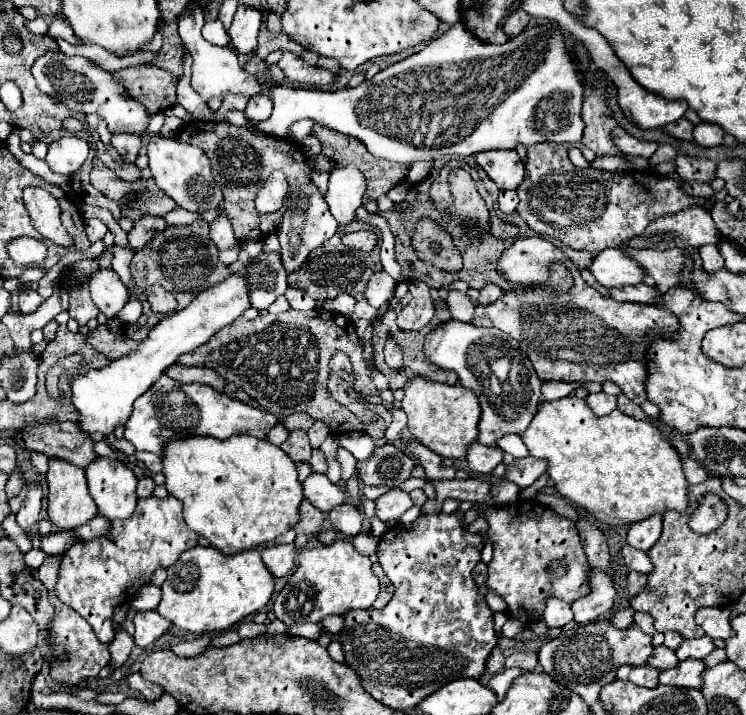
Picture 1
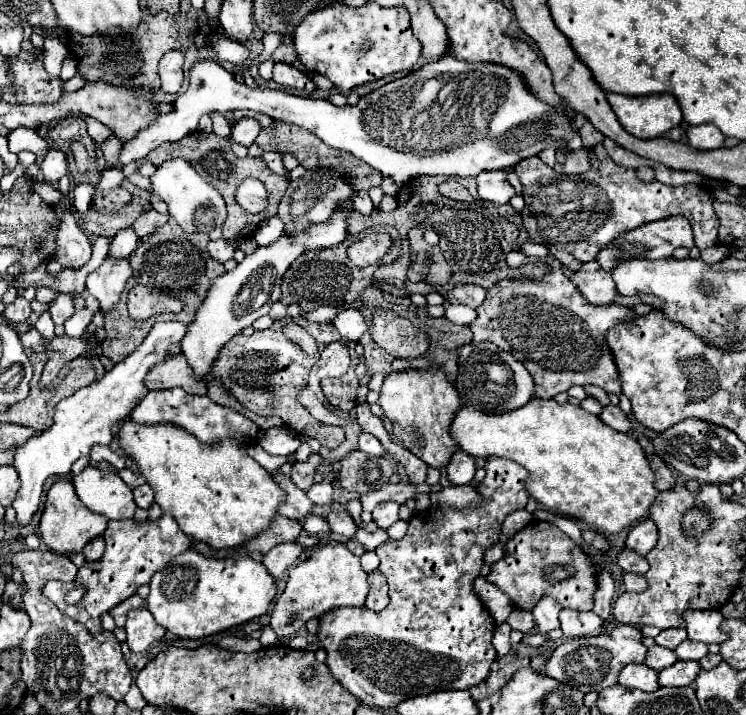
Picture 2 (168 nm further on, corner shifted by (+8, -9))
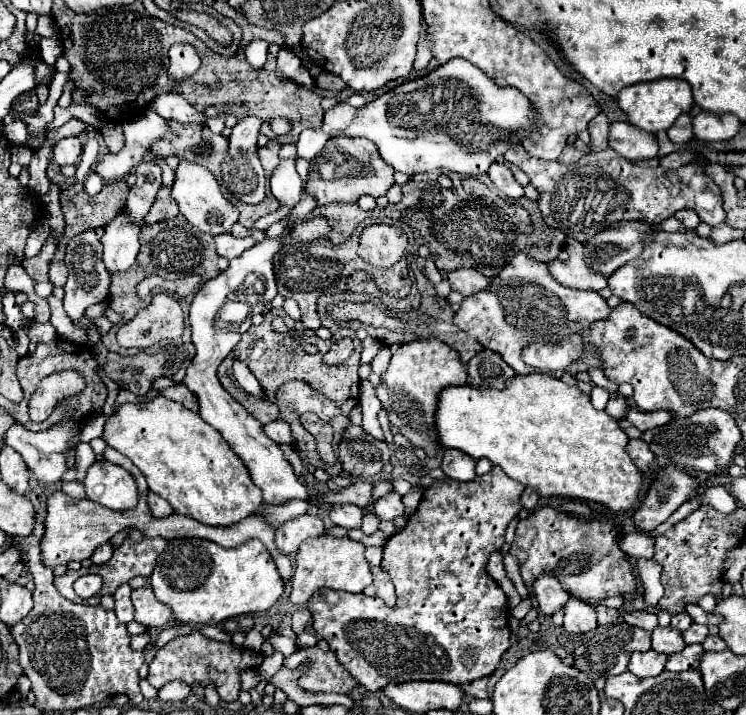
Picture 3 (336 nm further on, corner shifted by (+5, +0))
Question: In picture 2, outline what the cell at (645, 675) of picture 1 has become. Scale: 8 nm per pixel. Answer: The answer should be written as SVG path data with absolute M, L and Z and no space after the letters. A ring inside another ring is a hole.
M626 665L620 671L618 683L628 689L640 689L640 691L656 691L658 689L658 673L646 665Z

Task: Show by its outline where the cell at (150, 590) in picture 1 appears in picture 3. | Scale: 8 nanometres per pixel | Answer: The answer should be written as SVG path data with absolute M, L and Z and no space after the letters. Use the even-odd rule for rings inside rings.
M123 584L117 588L115 596L115 614L121 622L129 624L133 620L133 604L131 604L131 586Z

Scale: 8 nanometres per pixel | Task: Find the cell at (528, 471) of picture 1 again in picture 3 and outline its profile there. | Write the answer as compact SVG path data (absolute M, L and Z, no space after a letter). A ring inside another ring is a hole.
M493 466L493 470L485 476L479 476L477 480L473 482L455 482L451 478L441 478L441 480L433 480L431 486L425 488L425 494L423 494L423 500L419 504L419 508L407 518L407 524L401 532L397 532L395 536L391 536L385 544L385 550L383 550L383 566L387 566L387 572L395 584L395 590L397 590L397 602L395 606L387 606L381 598L369 598L369 596L361 596L361 594L349 594L349 592L335 592L335 590L321 590L321 592L315 592L309 600L309 612L311 612L311 618L313 618L313 628L315 628L315 634L325 638L329 648L337 654L339 662L343 662L343 666L351 672L351 676L361 684L365 686L369 692L377 692L381 688L385 688L387 684L397 684L397 682L409 682L409 680L441 680L441 682L451 682L451 684L467 684L467 682L473 682L477 678L485 678L489 676L497 666L499 666L499 660L501 660L501 654L511 646L509 642L509 636L511 636L511 630L509 630L509 604L507 604L507 594L501 590L501 586L487 574L485 566L487 566L487 560L491 556L491 552L495 550L501 550L501 546L505 544L505 530L509 526L509 522L517 516L517 512L521 510L521 494L523 494L525 486L515 482L513 478L509 478L499 466Z

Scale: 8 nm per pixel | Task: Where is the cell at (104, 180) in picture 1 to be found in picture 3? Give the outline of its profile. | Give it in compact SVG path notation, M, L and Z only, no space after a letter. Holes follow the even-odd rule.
M125 180L105 184L103 190L97 196L87 196L82 183L71 185L63 190L61 192L61 206L63 206L63 216L65 216L67 228L65 228L65 236L61 238L61 242L57 246L57 252L53 254L53 262L55 260L63 260L67 240L73 238L75 234L81 234L85 230L93 230L93 228L99 228L99 226L107 226L115 218L115 214L119 214L121 208L125 206L127 192L129 192L129 186L125 184Z

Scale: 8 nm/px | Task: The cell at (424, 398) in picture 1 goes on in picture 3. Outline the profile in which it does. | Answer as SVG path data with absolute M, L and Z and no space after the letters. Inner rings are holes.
M427 338L401 344L377 386L377 398L389 414L389 422L397 426L413 446L421 446L429 456L435 456L439 450L433 424L437 396L449 384L467 384L467 368L459 362L459 352L437 338Z

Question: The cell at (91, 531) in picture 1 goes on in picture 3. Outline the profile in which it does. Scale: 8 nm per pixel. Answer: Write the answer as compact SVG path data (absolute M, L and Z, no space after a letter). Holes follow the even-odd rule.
M107 542L107 544L103 544L103 546L99 546L99 550L95 550L95 554L91 556L91 560L93 560L93 564L97 564L97 566L101 566L101 564L105 564L105 562L109 562L109 558L111 558L111 554L113 554L113 546Z

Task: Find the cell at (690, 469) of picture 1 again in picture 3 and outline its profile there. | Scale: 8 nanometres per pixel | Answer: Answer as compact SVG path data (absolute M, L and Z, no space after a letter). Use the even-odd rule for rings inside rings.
M629 440L627 444L627 454L635 462L639 470L647 470L653 462L653 454L649 450L649 445L643 440Z

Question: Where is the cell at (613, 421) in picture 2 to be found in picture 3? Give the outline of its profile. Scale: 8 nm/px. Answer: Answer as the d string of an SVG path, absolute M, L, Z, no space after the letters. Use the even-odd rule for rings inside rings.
M631 408L629 414L627 414L627 420L631 424L635 424L641 432L645 430L651 430L651 428L657 428L657 426L663 426L667 422L673 420L673 414L669 410L659 410L659 412L641 412L637 408Z

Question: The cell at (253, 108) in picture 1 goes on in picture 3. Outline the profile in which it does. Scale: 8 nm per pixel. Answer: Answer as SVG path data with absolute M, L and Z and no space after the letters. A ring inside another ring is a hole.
M247 116L243 120L239 120L229 136L229 150L227 150L227 158L223 160L221 166L221 182L223 188L227 188L227 192L231 196L235 196L241 202L247 204L259 204L265 198L265 174L263 174L263 166L257 158L257 136L259 136L259 128L261 128L263 120L257 116Z

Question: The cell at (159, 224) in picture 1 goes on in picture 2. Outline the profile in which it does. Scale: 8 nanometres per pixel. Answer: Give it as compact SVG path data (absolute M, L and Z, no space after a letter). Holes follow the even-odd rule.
M152 209L152 211L142 213L142 215L136 219L136 223L132 225L132 229L134 229L136 235L142 239L142 237L154 233L154 231L156 231L158 227L162 227L166 221L168 221L166 215L160 215L160 213L156 213L156 211Z

